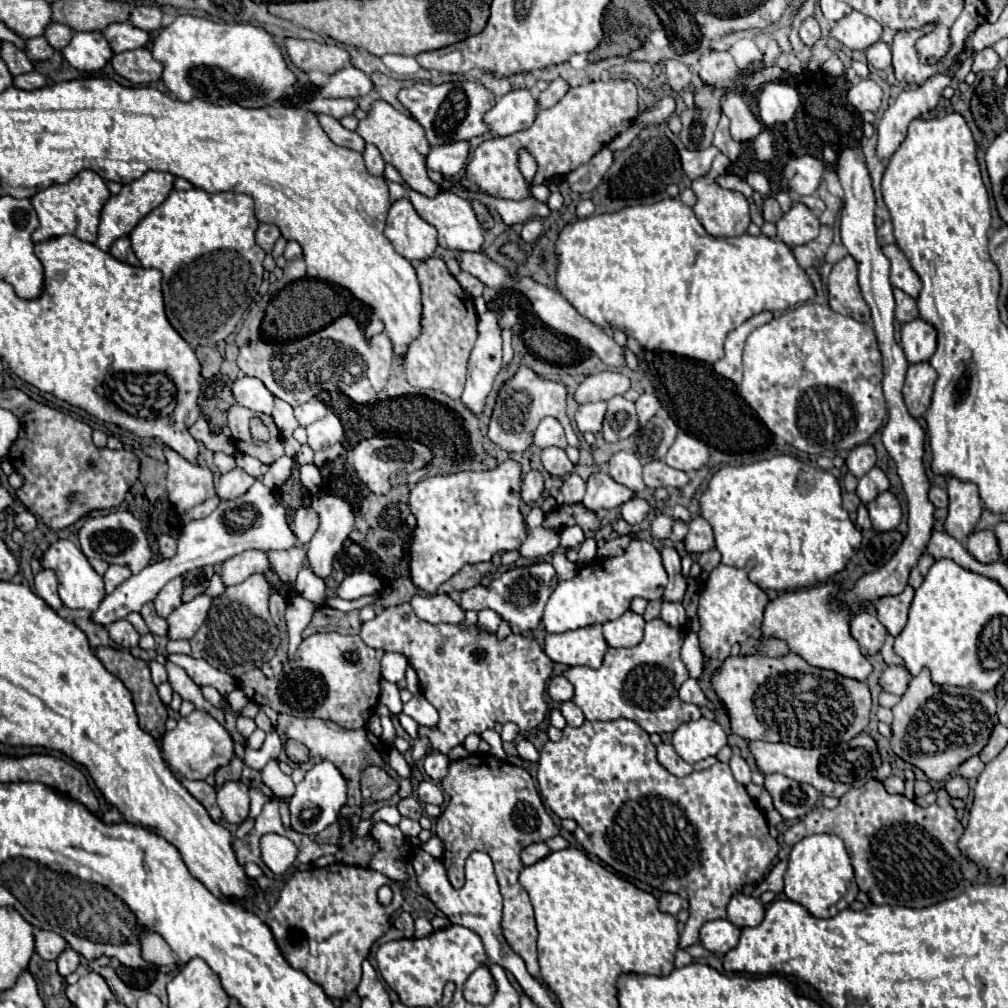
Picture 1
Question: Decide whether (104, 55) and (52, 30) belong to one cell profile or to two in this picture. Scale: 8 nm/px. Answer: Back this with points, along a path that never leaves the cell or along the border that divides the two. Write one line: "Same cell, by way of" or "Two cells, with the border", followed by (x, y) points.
Two cells, with the border (60, 51), (63, 48), (65, 48), (67, 44), (69, 44), (71, 38), (73, 37), (74, 31)

